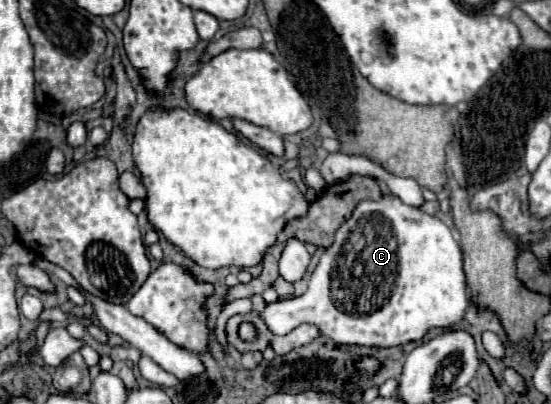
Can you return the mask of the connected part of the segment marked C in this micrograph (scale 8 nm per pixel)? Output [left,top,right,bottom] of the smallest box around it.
[259,194,469,348]

